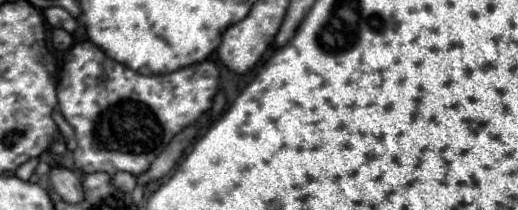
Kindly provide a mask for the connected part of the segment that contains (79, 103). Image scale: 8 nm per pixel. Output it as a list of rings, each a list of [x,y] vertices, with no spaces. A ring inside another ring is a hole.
[[[82,41],[82,43],[76,43],[68,57],[66,57],[66,63],[64,63],[64,69],[62,69],[62,81],[58,83],[58,105],[60,105],[60,113],[64,115],[64,119],[72,125],[74,129],[74,135],[76,135],[76,143],[78,143],[78,149],[74,151],[74,159],[76,155],[88,155],[88,173],[98,173],[98,171],[104,171],[108,175],[114,175],[118,171],[128,171],[128,173],[144,173],[152,161],[166,149],[166,145],[172,141],[174,135],[178,135],[182,129],[194,125],[210,107],[212,107],[212,101],[214,101],[214,95],[216,95],[216,89],[218,89],[218,67],[212,63],[212,61],[204,61],[204,63],[198,63],[198,65],[192,65],[192,67],[186,67],[186,69],[180,69],[176,73],[170,73],[170,75],[140,75],[120,63],[116,63],[114,59],[110,59],[102,49],[98,49],[94,43],[90,41]]]

